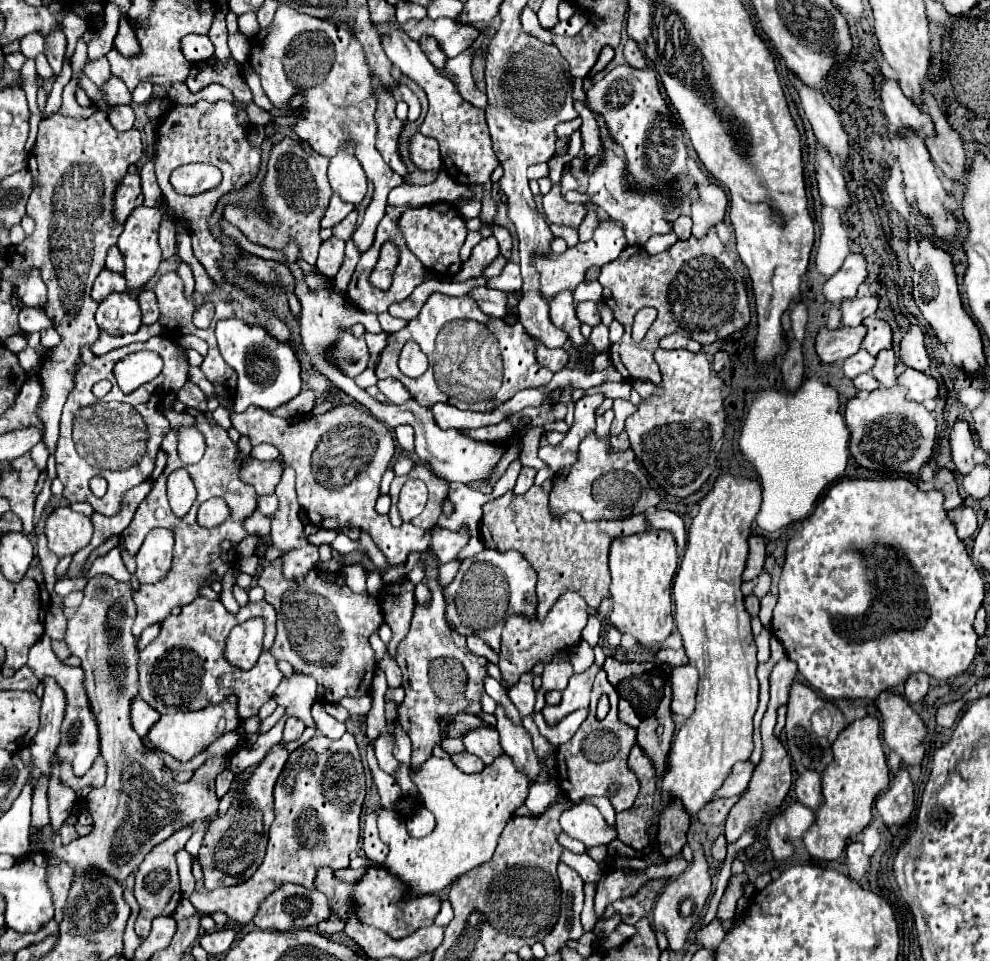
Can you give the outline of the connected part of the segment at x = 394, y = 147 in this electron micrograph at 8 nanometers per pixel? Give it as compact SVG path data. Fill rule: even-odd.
M374 79L374 83L376 83L376 95L380 95L380 103L378 103L378 111L376 111L376 121L378 121L376 147L380 149L382 157L396 173L400 173L402 177L408 177L406 165L398 151L398 137L402 135L406 121L398 119L396 113L392 111L392 109L396 109L396 97L392 93L384 93L384 89L380 89L380 83L376 79Z

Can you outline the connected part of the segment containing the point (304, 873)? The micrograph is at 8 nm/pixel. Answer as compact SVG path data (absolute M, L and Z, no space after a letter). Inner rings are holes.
M346 733L338 741L328 739L324 735L312 737L310 741L306 741L302 745L302 755L300 753L290 755L288 765L284 767L284 773L280 773L280 781L276 781L276 789L274 789L276 819L272 823L270 855L264 857L264 863L252 875L252 879L248 879L248 883L242 883L242 885L236 885L236 887L220 887L220 889L210 891L210 893L196 889L190 895L192 905L198 911L204 911L204 913L222 911L232 921L246 925L246 923L252 923L252 919L258 913L264 899L270 893L274 893L278 887L282 887L284 883L296 883L296 885L302 885L302 887L314 891L316 889L314 881L316 881L316 873L318 873L320 867L330 867L332 871L344 869L344 867L348 867L348 855L358 849L360 839L362 839L362 835L360 835L360 813L362 813L364 797L366 797L364 769L362 769L362 761L360 761L360 753L358 753L354 735Z

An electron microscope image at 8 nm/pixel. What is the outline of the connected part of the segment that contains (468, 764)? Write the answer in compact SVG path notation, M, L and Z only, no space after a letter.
M470 753L452 755L452 761L454 761L454 765L456 765L458 769L462 769L464 773L480 773L480 771L486 767L480 759L476 759L476 757L470 755Z

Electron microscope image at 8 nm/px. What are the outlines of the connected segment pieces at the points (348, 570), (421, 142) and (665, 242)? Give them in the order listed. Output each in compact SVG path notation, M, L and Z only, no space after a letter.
M352 563L352 565L346 565L344 567L344 577L346 577L346 585L362 595L366 593L366 573L364 573L364 567L360 563Z
M416 135L414 141L412 141L410 153L412 153L414 163L420 169L424 169L424 171L428 171L428 169L442 169L442 155L440 155L436 139Z
M666 233L666 235L654 235L646 245L644 245L644 249L650 253L650 255L658 255L658 253L662 253L664 249L668 249L674 241L678 241L678 237L676 237L676 233Z

